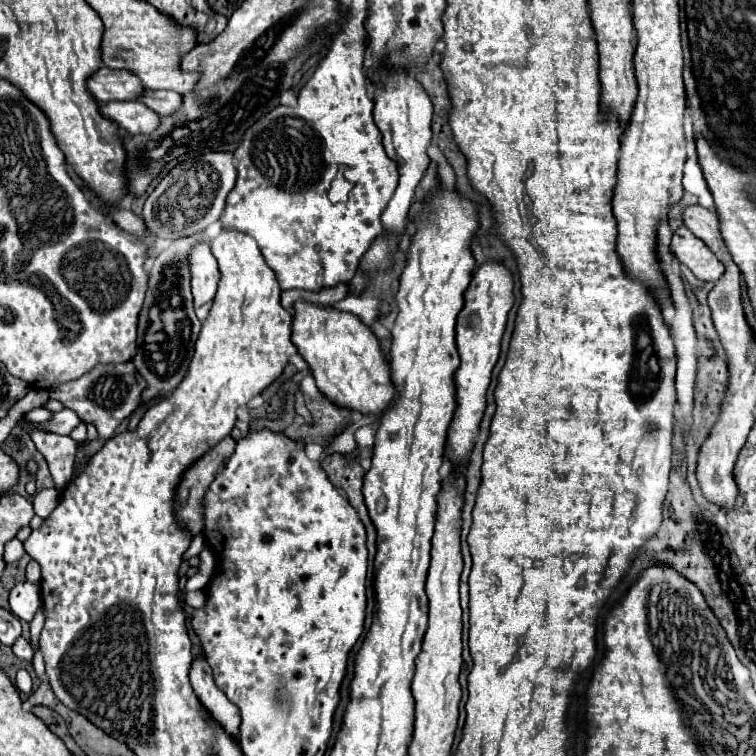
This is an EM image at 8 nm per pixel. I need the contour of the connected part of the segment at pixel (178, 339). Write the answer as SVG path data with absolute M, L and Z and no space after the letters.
M204 231L172 241L170 247L166 247L150 267L148 291L138 317L138 339L136 339L138 347L132 359L136 371L148 383L142 393L142 403L150 401L156 395L168 395L186 375L188 363L192 359L194 343L202 323L196 317L192 305L192 293L190 293L192 275L190 275L188 255L198 243L210 243Z

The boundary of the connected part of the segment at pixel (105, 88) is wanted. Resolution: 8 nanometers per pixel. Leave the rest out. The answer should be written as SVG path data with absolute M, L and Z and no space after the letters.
M102 67L88 79L88 89L98 101L134 101L140 99L142 95L150 93L142 85L142 81L136 77L132 71L122 71L122 69L110 69Z

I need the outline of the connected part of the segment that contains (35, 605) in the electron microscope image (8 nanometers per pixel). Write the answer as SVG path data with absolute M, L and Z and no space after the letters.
M18 583L12 591L10 591L10 609L12 613L22 619L22 621L32 621L36 611L40 609L42 599L40 599L40 585L34 583Z

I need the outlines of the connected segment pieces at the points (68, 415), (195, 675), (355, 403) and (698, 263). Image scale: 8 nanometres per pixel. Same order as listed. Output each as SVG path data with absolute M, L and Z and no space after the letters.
M64 409L64 411L56 413L50 419L50 423L42 423L40 427L46 431L52 431L52 433L58 433L58 435L70 435L80 423L82 423L82 419L76 415L76 411Z
M204 655L196 657L190 667L190 683L202 705L210 711L210 715L234 737L238 737L240 713L238 707L228 701L228 697L216 687L212 679L212 671Z
M294 303L292 329L292 341L298 353L310 365L318 389L332 403L374 417L380 417L390 407L396 397L396 385L390 377L390 363L384 357L380 341L372 329L356 315L310 303Z
M678 227L674 231L670 251L702 281L716 281L724 273L724 265L716 255L686 227Z

